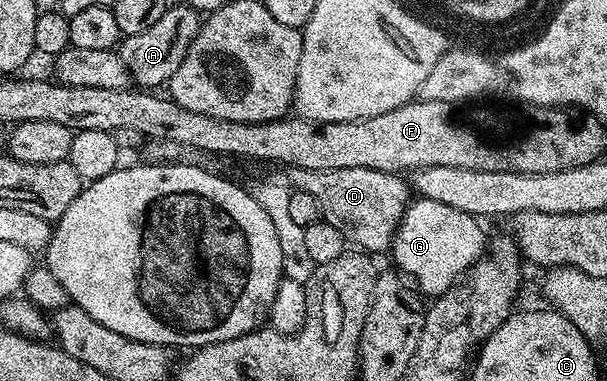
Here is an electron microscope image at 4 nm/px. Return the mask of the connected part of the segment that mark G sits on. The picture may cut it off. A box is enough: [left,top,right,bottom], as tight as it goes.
[391,197,487,295]

